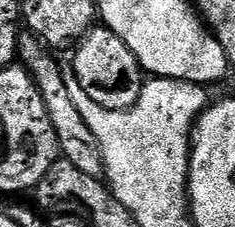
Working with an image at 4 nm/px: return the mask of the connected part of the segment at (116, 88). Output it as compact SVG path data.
M94 27L76 46L77 54L73 57L73 73L75 84L83 87L99 107L107 107L111 111L123 111L133 106L141 95L143 70L135 59L131 47L119 39L110 29Z

